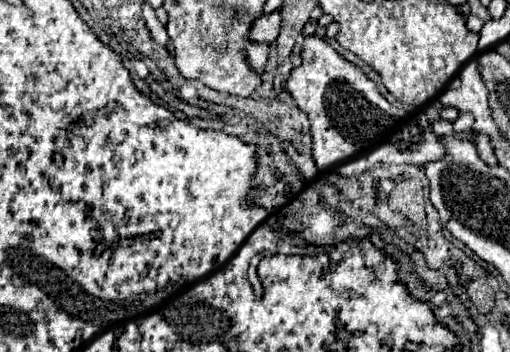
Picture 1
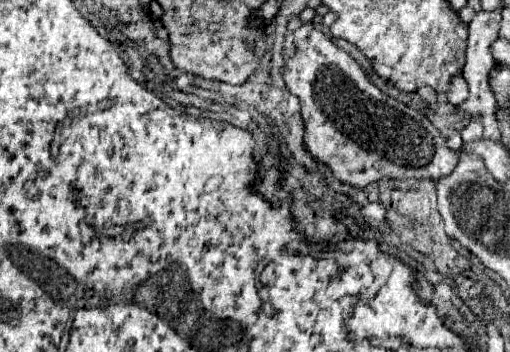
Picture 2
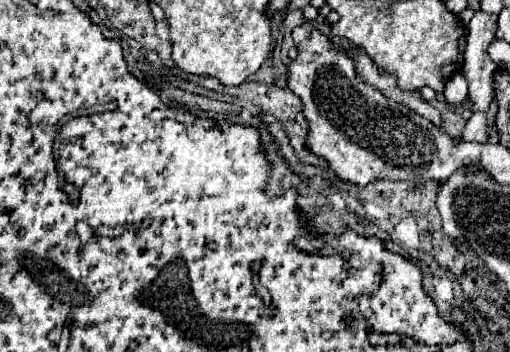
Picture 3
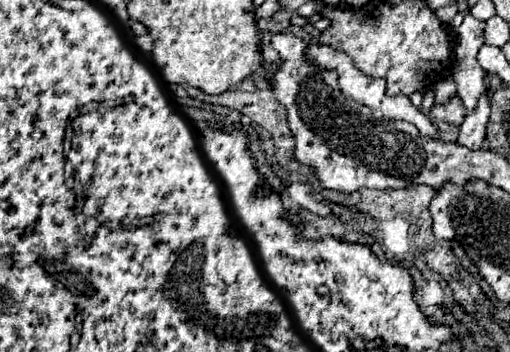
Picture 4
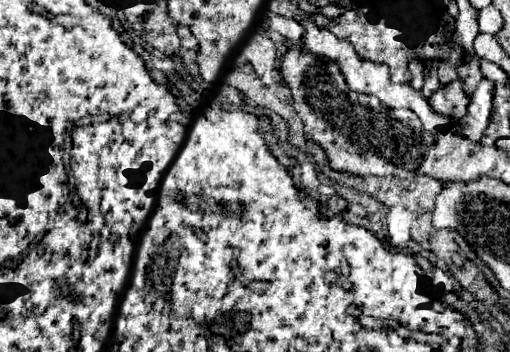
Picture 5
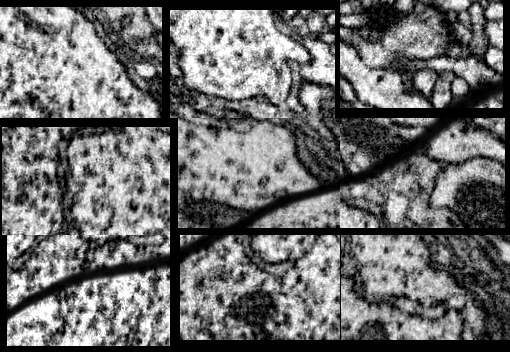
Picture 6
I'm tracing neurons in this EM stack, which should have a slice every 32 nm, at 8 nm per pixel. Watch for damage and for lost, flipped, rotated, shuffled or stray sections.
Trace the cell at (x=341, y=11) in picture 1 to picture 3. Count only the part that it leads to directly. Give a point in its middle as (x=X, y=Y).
(x=412, y=35)

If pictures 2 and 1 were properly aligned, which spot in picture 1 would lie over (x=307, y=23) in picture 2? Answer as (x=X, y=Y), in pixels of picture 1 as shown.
(x=314, y=33)

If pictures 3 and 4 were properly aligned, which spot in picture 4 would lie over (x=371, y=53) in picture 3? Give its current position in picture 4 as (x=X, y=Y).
(x=357, y=61)

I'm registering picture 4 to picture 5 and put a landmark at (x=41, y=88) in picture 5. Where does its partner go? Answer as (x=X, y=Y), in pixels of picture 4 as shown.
(x=45, y=76)

